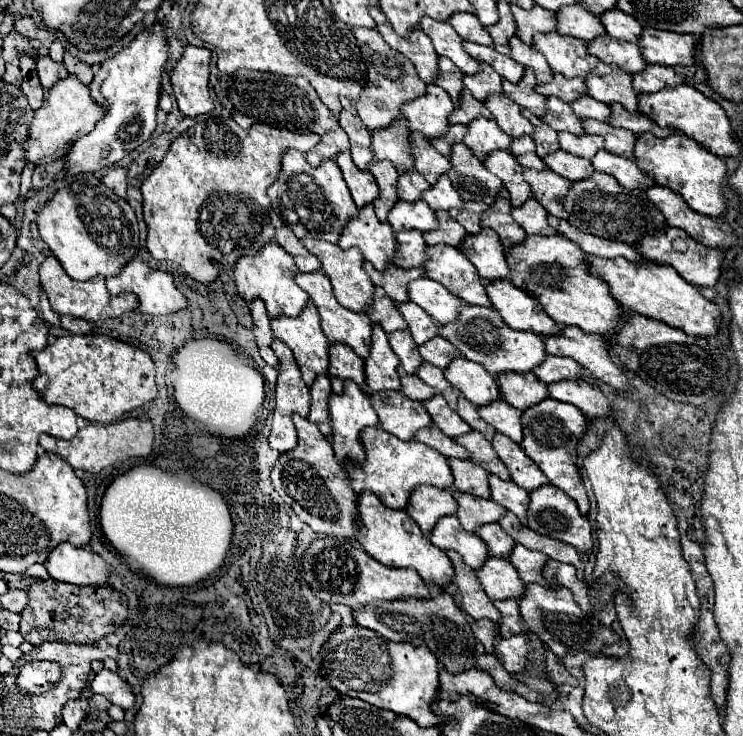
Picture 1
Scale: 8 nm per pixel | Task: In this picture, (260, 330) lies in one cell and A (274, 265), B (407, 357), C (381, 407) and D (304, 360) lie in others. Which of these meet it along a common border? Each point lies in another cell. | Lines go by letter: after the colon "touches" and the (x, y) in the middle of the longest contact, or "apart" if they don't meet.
A: touches (264, 305)
B: apart
C: apart
D: touches (271, 328)

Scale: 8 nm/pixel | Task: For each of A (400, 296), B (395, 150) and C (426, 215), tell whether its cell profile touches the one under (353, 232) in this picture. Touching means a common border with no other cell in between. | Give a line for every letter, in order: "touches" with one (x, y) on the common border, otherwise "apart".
A: touches (376, 269)
B: apart
C: touches (391, 227)

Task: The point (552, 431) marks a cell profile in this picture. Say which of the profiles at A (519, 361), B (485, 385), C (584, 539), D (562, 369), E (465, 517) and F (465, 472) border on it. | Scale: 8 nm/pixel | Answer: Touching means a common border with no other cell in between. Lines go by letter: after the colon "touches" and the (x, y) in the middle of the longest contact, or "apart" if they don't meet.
A: apart
B: apart
C: touches (570, 498)
D: apart
E: apart
F: apart

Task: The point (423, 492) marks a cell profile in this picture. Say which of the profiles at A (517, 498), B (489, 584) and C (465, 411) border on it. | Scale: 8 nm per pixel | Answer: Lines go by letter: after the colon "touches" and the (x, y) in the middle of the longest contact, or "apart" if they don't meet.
A: apart
B: apart
C: apart

